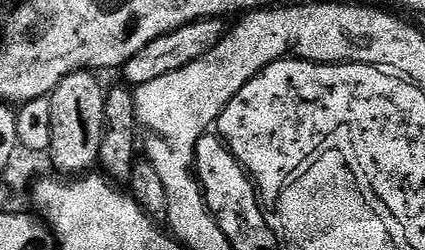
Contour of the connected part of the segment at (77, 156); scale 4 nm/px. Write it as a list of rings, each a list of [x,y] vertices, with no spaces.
[[[87,70],[68,74],[56,86],[56,90],[51,92],[48,99],[52,106],[52,142],[48,159],[54,163],[55,173],[61,174],[66,178],[77,178],[91,171],[90,167],[98,164],[100,154],[100,138],[104,138],[104,102],[106,101],[107,89],[102,88],[102,84],[97,80],[93,71]]]

